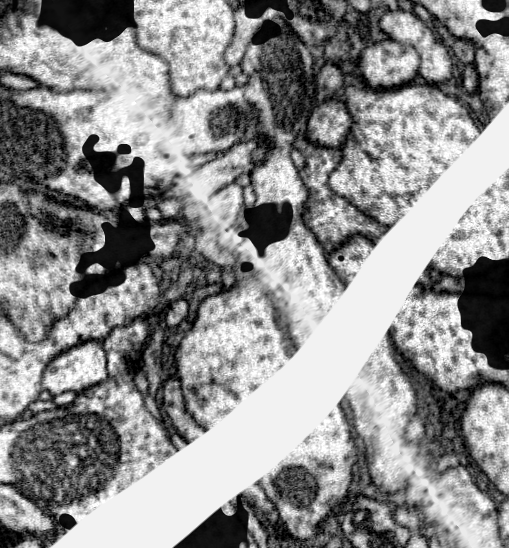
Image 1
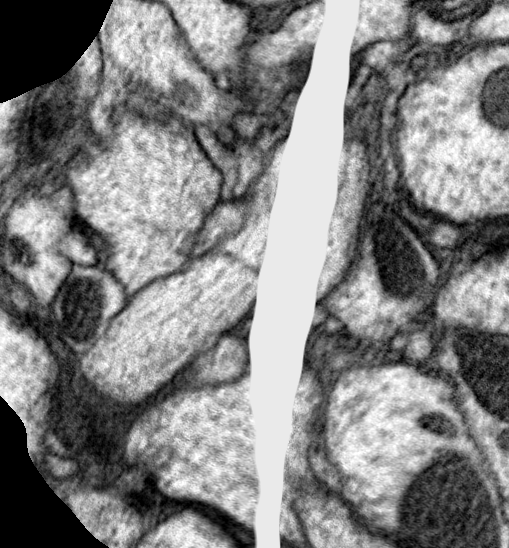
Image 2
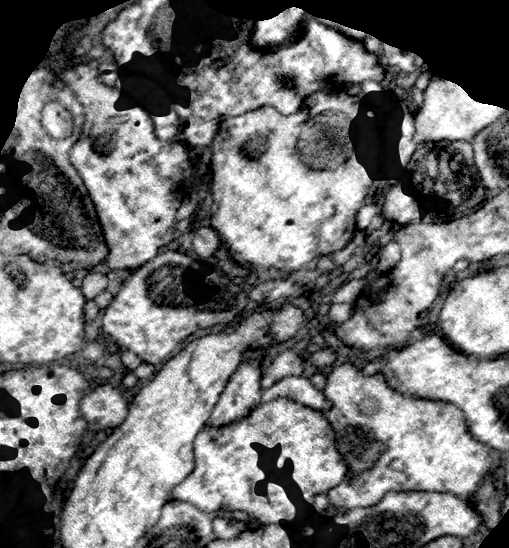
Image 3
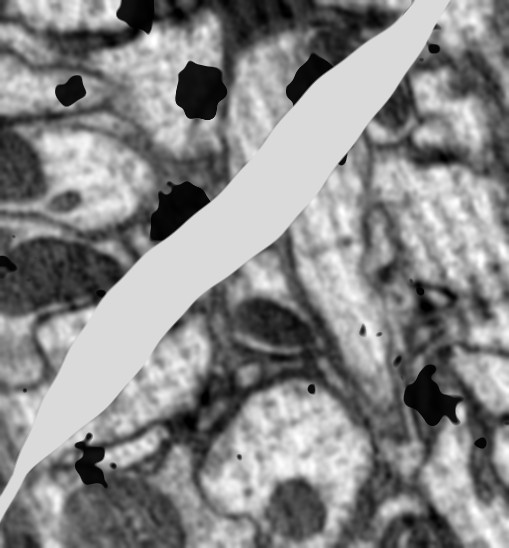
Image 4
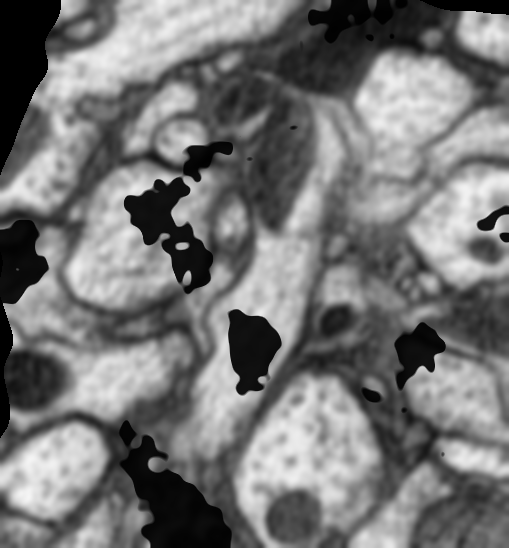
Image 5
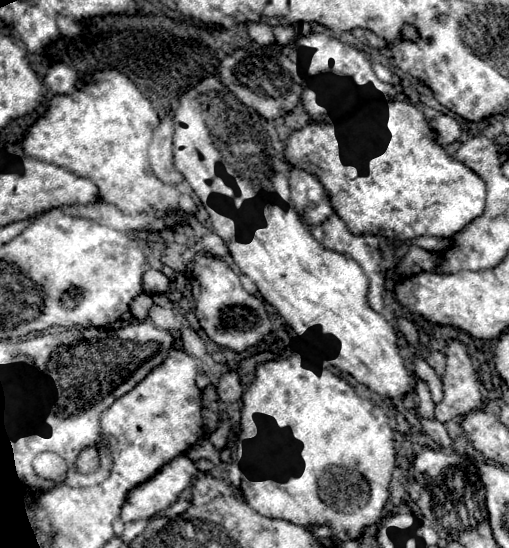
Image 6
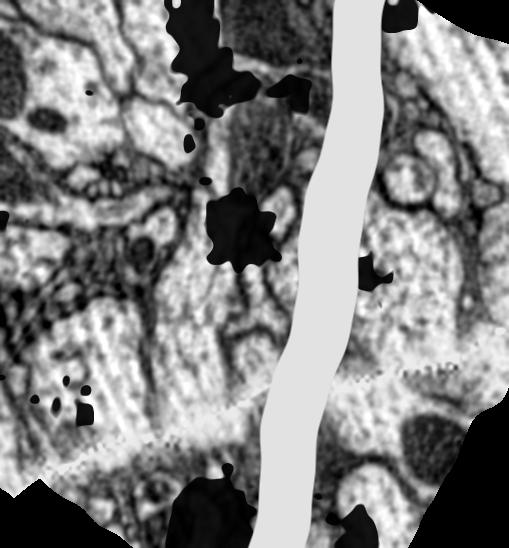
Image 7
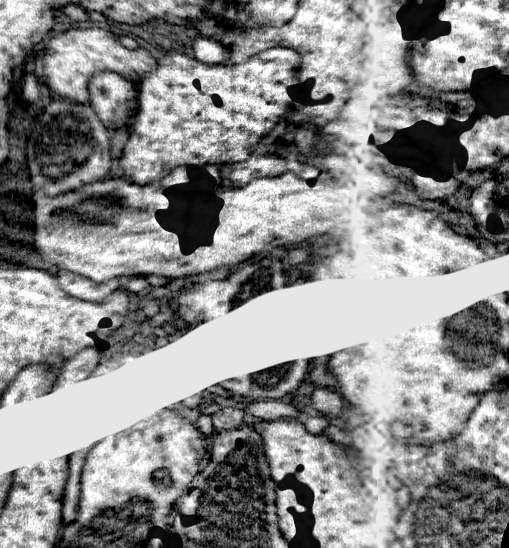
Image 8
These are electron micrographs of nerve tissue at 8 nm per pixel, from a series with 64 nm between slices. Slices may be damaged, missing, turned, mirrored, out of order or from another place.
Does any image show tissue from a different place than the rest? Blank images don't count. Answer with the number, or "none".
none

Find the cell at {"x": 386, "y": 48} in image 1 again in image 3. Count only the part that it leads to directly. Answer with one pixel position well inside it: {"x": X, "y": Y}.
{"x": 225, "y": 528}

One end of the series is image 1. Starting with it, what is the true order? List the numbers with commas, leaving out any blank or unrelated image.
1, 7, 5, 6, 8, 4, 2, 3

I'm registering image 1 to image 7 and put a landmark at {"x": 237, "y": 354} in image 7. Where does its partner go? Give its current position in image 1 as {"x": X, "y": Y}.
{"x": 348, "y": 272}

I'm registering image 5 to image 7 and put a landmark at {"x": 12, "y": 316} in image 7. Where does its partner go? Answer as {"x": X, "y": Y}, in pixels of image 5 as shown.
{"x": 411, "y": 437}

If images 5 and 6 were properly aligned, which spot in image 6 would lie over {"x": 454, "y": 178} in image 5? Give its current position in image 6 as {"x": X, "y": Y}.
{"x": 84, "y": 218}

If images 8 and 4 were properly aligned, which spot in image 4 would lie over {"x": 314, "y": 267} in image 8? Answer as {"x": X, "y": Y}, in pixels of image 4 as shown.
{"x": 313, "y": 377}

